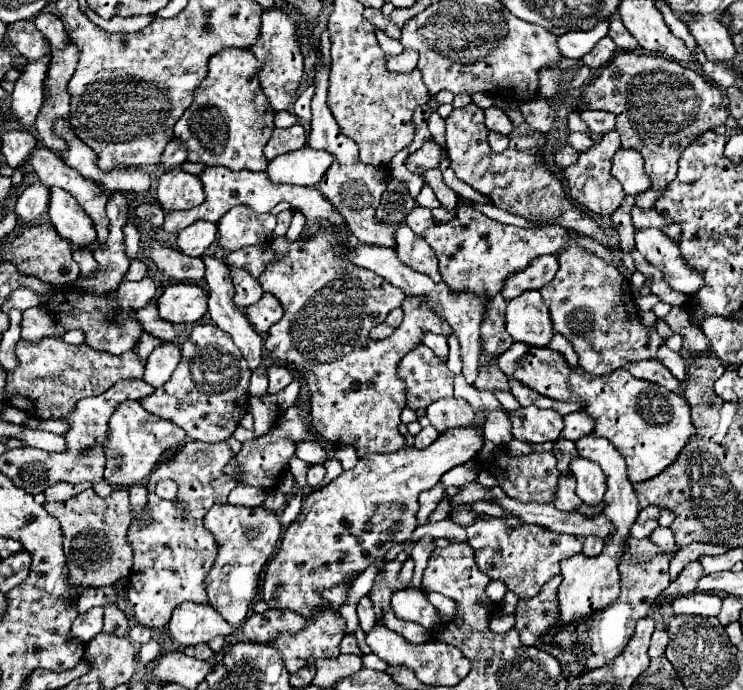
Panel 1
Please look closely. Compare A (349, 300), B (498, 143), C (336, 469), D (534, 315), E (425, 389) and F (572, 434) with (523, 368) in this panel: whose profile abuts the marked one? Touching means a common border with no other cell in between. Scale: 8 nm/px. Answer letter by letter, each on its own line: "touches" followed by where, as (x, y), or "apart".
A: apart
B: apart
C: apart
D: touches (529, 344)
E: apart
F: touches (589, 418)

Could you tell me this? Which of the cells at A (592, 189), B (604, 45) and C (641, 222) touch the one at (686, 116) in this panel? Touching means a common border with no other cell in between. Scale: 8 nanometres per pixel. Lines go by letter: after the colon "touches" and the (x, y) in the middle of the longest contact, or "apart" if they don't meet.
A: touches (619, 136)
B: touches (607, 62)
C: touches (643, 209)

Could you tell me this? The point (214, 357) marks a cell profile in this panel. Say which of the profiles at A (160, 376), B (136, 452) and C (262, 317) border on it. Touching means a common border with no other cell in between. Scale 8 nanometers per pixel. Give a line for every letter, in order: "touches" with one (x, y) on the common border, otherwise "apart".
A: touches (174, 371)
B: touches (164, 419)
C: apart

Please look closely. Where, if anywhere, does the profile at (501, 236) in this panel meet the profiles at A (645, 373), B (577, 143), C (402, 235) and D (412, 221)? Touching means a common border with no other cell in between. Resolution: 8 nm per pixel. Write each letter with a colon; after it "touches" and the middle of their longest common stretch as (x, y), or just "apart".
A: touches (562, 248)
B: apart
C: touches (435, 255)
D: touches (426, 229)

